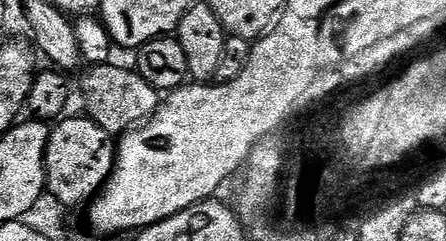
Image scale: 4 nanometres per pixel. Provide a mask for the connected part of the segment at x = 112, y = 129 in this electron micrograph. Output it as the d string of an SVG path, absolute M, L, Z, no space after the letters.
M116 62L97 64L89 67L84 76L84 100L88 103L86 115L113 138L143 126L162 103L161 93L150 86L150 82L146 82L139 72L128 68L119 68Z

